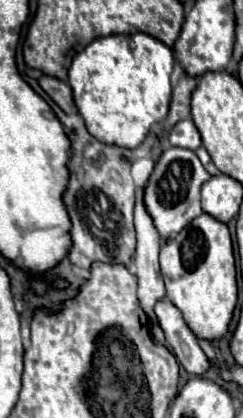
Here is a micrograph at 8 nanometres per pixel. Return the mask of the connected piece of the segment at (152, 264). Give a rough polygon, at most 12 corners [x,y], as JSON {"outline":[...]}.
{"outline":[[135,202],[135,274],[139,302],[153,318],[153,302],[165,298],[159,272],[159,234],[143,204]]}

